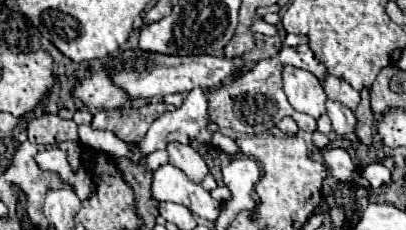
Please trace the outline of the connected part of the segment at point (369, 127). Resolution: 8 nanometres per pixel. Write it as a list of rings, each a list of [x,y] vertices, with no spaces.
[[[362,88],[360,96],[362,96],[362,102],[356,108],[356,112],[354,112],[356,120],[358,120],[358,124],[356,124],[356,136],[360,138],[362,144],[370,146],[374,142],[374,138],[376,138],[376,118],[374,118],[374,114],[370,110],[370,98],[368,98],[370,90]]]

